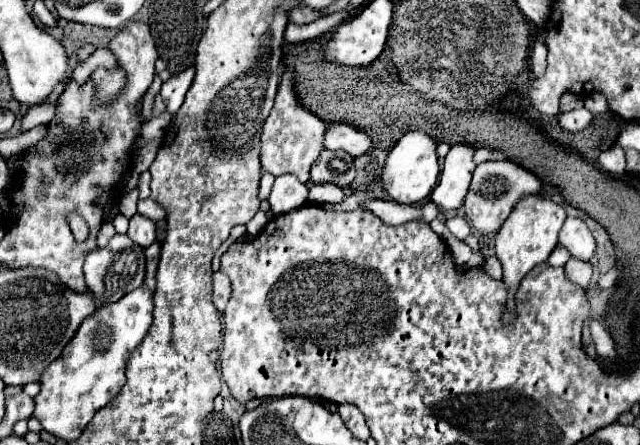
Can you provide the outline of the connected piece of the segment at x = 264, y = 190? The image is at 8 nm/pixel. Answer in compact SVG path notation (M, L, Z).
M263 173L263 175L261 175L261 181L259 181L259 199L261 199L261 201L265 201L265 199L269 197L273 181L275 181L273 175L269 175L269 173Z

